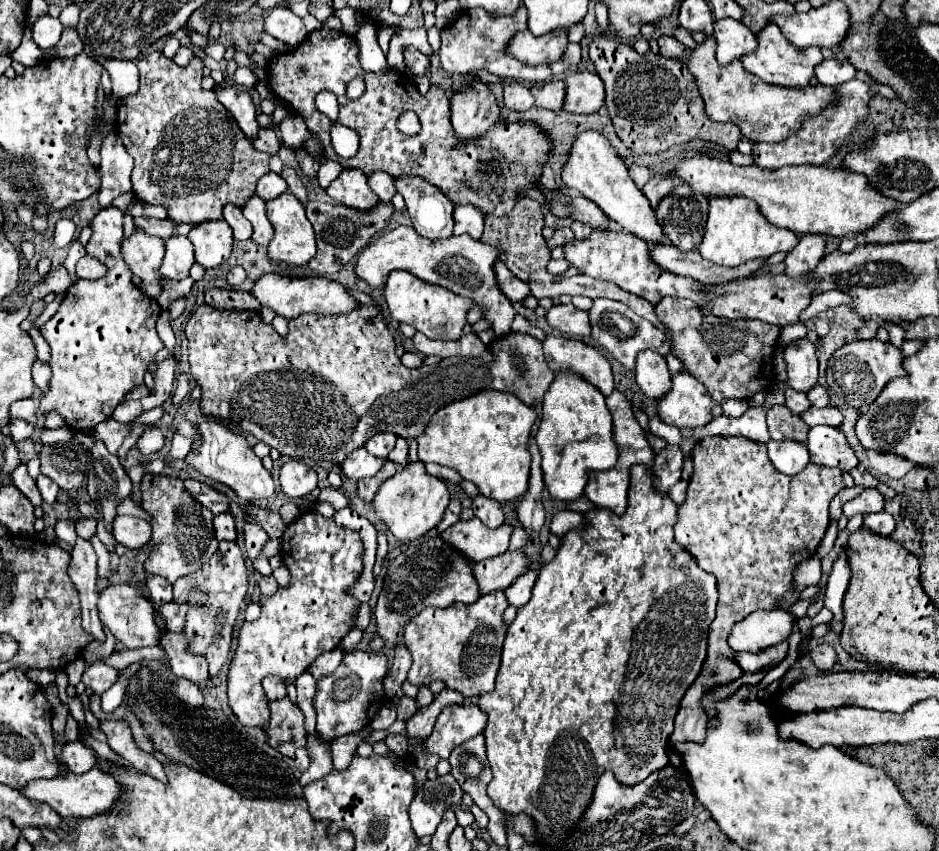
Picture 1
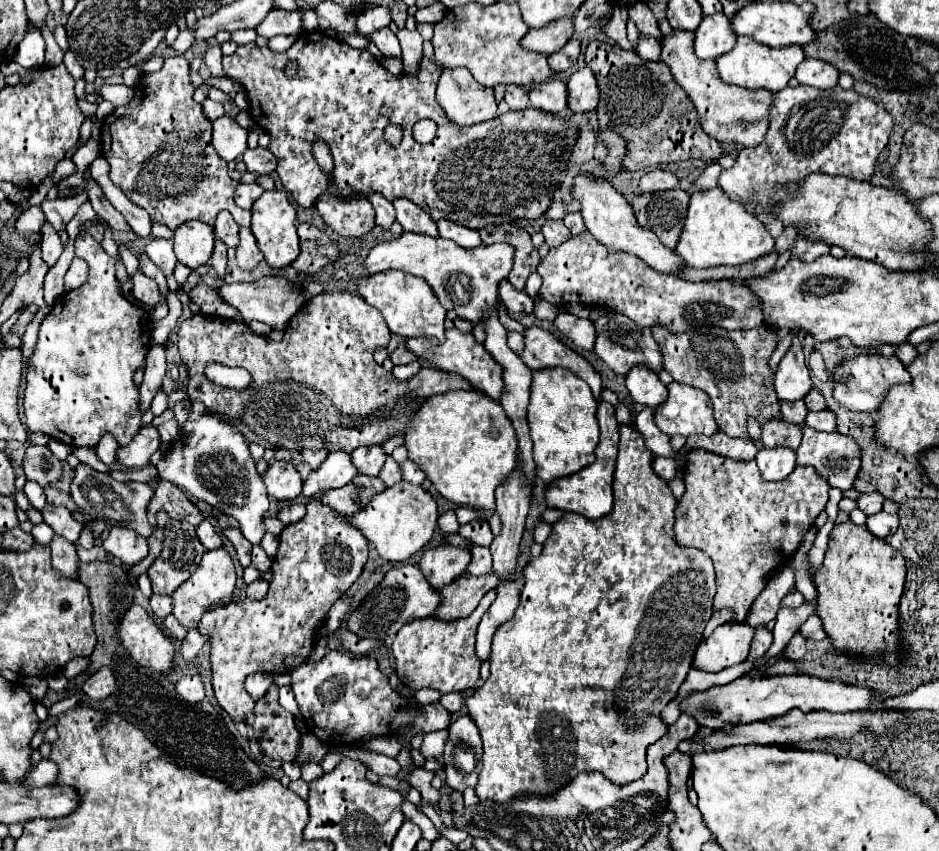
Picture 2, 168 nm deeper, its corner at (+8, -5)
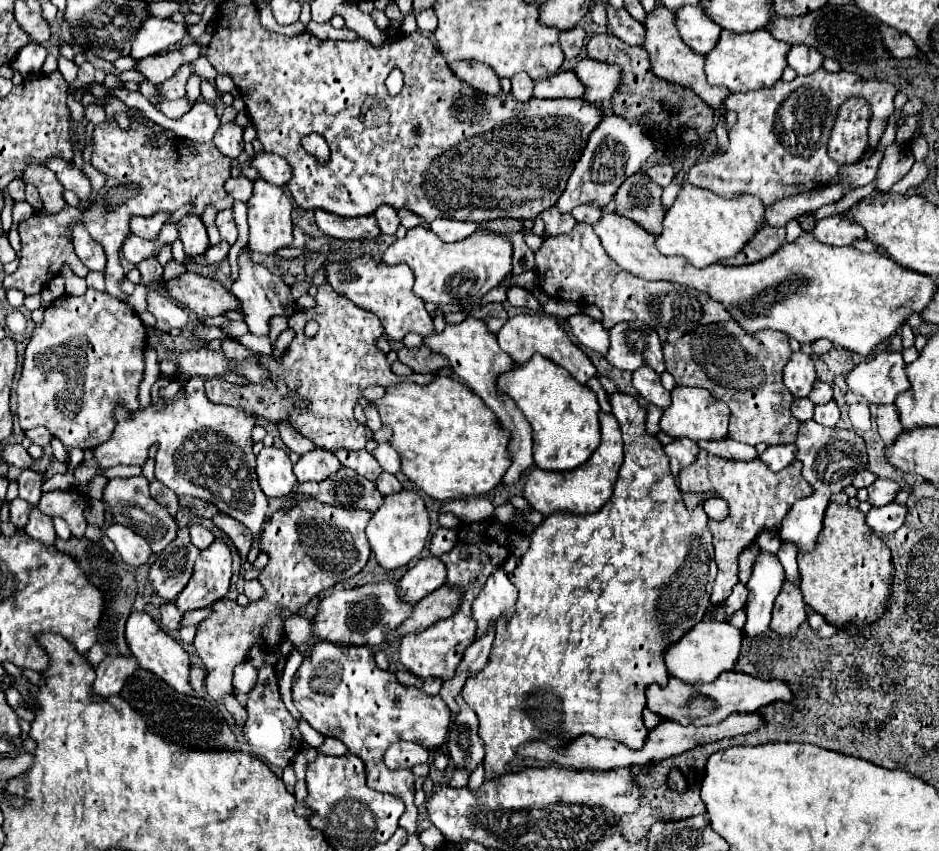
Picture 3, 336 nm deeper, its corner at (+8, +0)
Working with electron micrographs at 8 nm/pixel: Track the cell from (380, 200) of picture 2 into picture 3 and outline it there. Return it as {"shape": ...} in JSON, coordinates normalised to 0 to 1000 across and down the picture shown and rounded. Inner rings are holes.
{"shape":[[[406,242],[399,249],[399,256],[404,261],[404,268],[408,275],[421,275],[421,270],[425,268],[425,254],[416,242]]]}

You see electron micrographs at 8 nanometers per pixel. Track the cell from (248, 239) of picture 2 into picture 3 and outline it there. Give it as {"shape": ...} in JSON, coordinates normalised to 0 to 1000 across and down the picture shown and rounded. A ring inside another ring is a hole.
{"shape":[[[263,291],[255,301],[255,327],[246,336],[248,348],[257,355],[257,367],[261,369],[261,381],[265,383],[265,390],[272,395],[286,395],[286,376],[291,371],[299,371],[306,360],[312,357],[310,353],[310,338],[293,322],[289,322],[282,313],[269,310],[265,306]]]}

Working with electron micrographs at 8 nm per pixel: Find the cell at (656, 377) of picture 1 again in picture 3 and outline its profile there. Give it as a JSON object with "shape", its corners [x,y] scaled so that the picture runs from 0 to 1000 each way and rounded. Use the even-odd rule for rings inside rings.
{"shape":[[[685,430],[685,432],[678,432],[674,437],[674,454],[678,458],[678,463],[691,472],[691,475],[698,475],[702,479],[710,479],[715,475],[715,465],[712,461],[704,454],[704,444],[700,437],[695,437],[693,432]]]}

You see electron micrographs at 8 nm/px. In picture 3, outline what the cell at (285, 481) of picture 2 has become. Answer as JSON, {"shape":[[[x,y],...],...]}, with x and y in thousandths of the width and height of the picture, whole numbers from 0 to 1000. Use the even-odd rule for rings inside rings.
{"shape":[[[293,524],[280,526],[274,533],[272,555],[276,571],[284,585],[304,585],[316,571],[316,562],[312,557],[312,543],[308,541],[304,529],[297,529]]]}

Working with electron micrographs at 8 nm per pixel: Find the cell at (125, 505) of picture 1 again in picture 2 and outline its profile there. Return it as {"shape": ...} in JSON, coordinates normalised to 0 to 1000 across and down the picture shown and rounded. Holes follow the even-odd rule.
{"shape":[[[171,565],[171,577],[165,577],[157,608],[161,608],[161,617],[167,617],[167,603],[169,598],[176,598],[182,608],[188,608],[193,612],[201,612],[206,617],[212,617],[218,608],[212,600],[212,596],[208,591],[203,591],[199,586],[199,582],[195,579],[195,575],[184,572],[180,565]]]}

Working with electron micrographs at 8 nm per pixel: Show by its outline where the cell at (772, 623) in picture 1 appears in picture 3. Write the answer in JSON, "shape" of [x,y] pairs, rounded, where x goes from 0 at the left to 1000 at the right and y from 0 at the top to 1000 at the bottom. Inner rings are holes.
{"shape":[[[744,731],[732,747],[723,750],[719,757],[708,761],[708,780],[712,794],[727,799],[729,804],[749,804],[761,799],[768,790],[774,790],[783,783],[783,776],[789,764],[791,743],[781,738],[776,731]]]}

